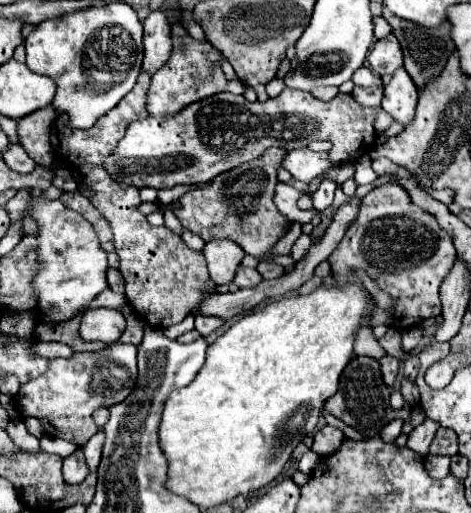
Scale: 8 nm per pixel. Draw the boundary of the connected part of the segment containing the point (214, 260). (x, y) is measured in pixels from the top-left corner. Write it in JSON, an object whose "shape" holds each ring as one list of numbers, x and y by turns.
{"shape":[[213,239,213,241,205,243,203,255,205,255,207,267,209,267,211,281,215,285,225,285,225,283,233,281,235,271,239,267,245,251,239,245,235,245,233,241]]}

